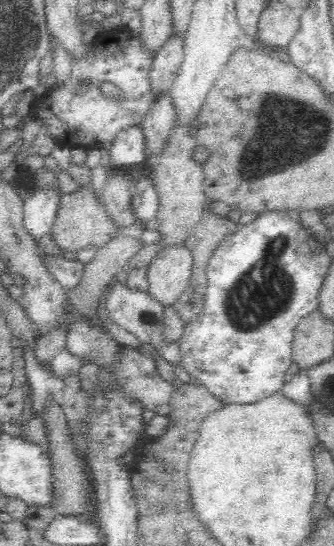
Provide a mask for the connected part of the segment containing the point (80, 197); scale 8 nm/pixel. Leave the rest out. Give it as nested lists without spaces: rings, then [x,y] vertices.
[[[85,184],[85,186],[78,186],[77,190],[73,190],[69,194],[62,193],[59,209],[49,234],[59,248],[77,253],[82,249],[103,246],[113,240],[113,237],[116,237],[121,231],[117,221],[112,218],[105,207],[102,193],[97,194],[91,184]]]

